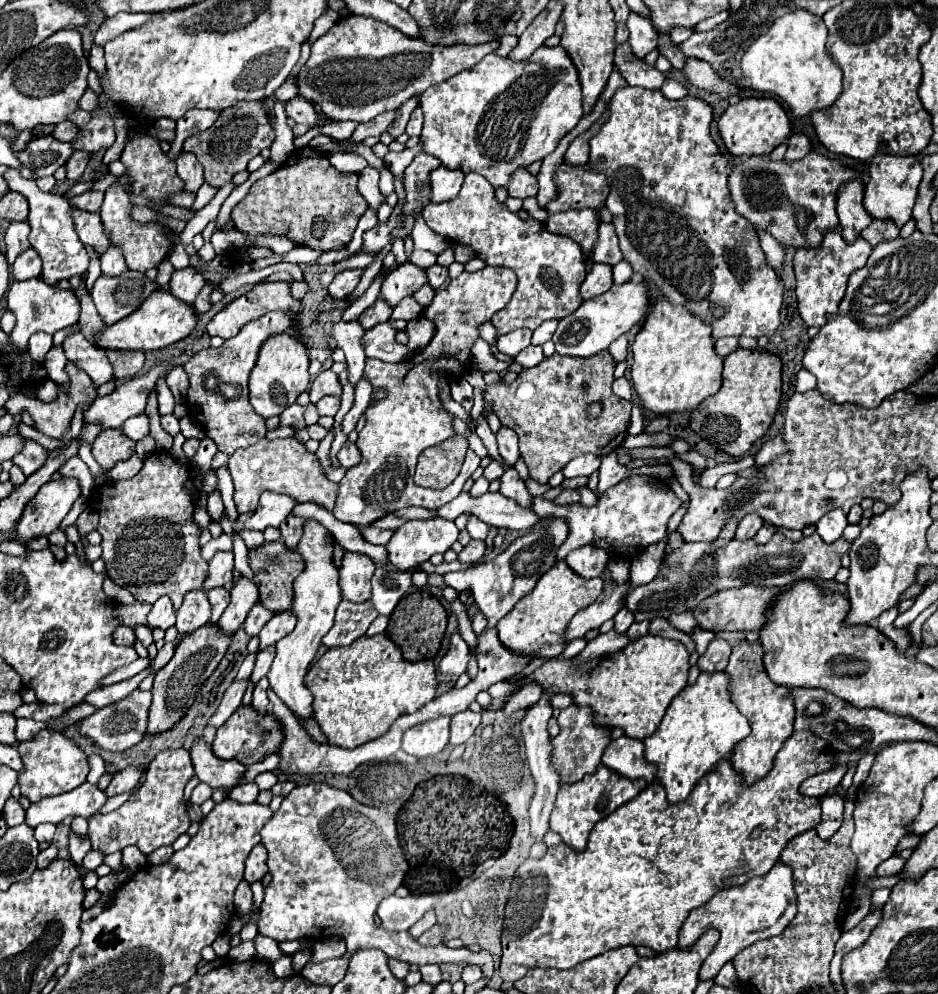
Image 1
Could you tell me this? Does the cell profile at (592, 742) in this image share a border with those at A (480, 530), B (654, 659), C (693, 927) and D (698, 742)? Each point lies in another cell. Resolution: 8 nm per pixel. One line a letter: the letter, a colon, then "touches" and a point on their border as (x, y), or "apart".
A: apart
B: touches (594, 714)
C: apart
D: apart

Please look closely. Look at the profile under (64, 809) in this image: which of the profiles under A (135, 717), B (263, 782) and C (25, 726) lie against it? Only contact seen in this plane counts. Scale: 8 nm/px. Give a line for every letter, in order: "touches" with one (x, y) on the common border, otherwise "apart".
A: apart
B: apart
C: apart

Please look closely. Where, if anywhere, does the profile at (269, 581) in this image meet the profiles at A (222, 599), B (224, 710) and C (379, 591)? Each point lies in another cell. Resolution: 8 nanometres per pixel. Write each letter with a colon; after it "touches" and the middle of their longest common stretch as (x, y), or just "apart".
A: apart
B: apart
C: apart

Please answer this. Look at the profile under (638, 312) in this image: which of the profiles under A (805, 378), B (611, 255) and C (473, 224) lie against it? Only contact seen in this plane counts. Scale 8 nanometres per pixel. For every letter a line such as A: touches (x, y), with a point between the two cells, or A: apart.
A: apart
B: apart
C: touches (572, 311)

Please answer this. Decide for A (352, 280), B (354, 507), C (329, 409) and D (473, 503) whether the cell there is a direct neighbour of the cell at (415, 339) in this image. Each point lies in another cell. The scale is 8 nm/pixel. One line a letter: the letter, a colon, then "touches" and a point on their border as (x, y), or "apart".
A: apart
B: touches (431, 336)
C: apart
D: apart

